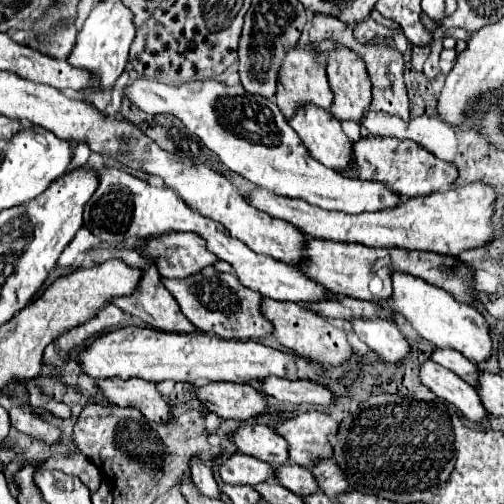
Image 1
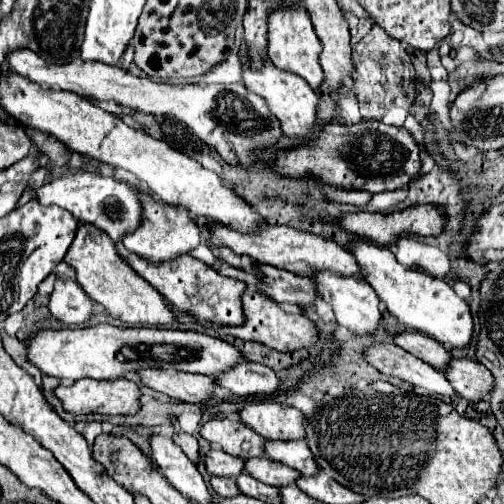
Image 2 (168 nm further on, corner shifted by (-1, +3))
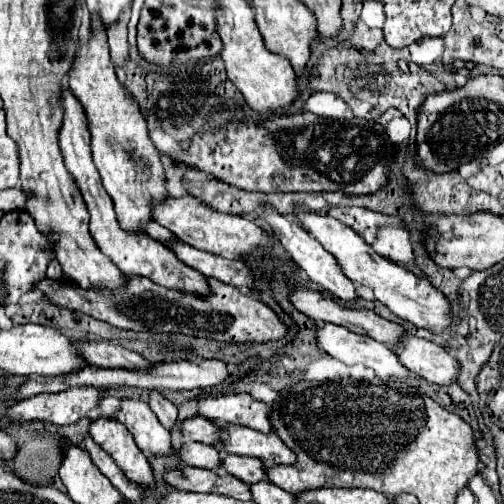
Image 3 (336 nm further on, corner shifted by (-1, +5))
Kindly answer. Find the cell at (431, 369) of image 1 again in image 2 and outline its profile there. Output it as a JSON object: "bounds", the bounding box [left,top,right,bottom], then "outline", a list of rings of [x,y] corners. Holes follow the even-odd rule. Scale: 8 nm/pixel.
{"bounds":[365,344,457,398],"outline":[[[377,344],[365,350],[365,360],[373,364],[377,370],[389,376],[397,376],[417,388],[425,388],[439,396],[457,398],[455,388],[451,382],[447,382],[447,376],[423,362],[417,356],[411,356],[407,350],[395,346],[395,344]]]}

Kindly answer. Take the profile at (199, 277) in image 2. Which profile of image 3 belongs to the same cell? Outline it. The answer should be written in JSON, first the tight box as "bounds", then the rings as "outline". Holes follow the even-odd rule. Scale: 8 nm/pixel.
{"bounds":[59,88,209,294],"outline":[[[69,88],[61,90],[61,104],[63,104],[63,124],[59,130],[61,154],[65,158],[65,166],[67,166],[69,174],[77,182],[81,196],[85,200],[85,206],[87,206],[89,218],[91,218],[89,220],[89,232],[91,232],[93,240],[97,242],[97,246],[111,258],[111,262],[123,274],[145,276],[145,278],[151,278],[155,284],[165,286],[165,288],[173,288],[173,290],[207,294],[209,286],[207,286],[205,276],[195,272],[193,268],[189,268],[181,260],[177,260],[177,256],[169,248],[165,248],[163,244],[159,244],[157,240],[149,238],[143,232],[123,232],[123,228],[119,228],[119,222],[117,222],[115,210],[113,210],[113,200],[107,194],[107,190],[103,188],[99,172],[97,172],[93,158],[91,158],[91,134],[89,134],[89,124],[85,118],[83,106],[75,100],[75,96]]]}

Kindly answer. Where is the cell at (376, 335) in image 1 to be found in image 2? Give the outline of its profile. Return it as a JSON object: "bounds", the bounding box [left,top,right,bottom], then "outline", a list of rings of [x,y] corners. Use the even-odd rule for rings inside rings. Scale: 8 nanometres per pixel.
{"bounds":[313,272,381,336],"outline":[[[317,272],[313,274],[315,282],[317,282],[317,290],[321,294],[321,298],[331,304],[335,316],[337,316],[337,324],[349,328],[351,332],[359,334],[359,336],[373,336],[379,328],[379,322],[381,322],[381,310],[379,310],[379,298],[375,294],[375,290],[367,284],[367,282],[361,282],[357,278],[343,278],[339,274],[333,274],[333,272]]]}

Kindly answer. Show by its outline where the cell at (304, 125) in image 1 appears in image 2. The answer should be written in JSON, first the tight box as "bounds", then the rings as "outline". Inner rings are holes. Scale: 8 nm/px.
{"bounds":[243,54,319,138],"outline":[[[243,54],[243,80],[245,80],[245,86],[251,92],[255,92],[255,94],[259,94],[261,98],[267,100],[267,104],[271,108],[271,114],[277,116],[283,122],[285,136],[289,136],[289,138],[307,138],[309,134],[313,134],[315,122],[317,122],[319,96],[311,90],[311,86],[303,78],[275,68],[269,58],[265,58],[263,70],[251,70],[249,62],[247,62],[247,54]]]}

